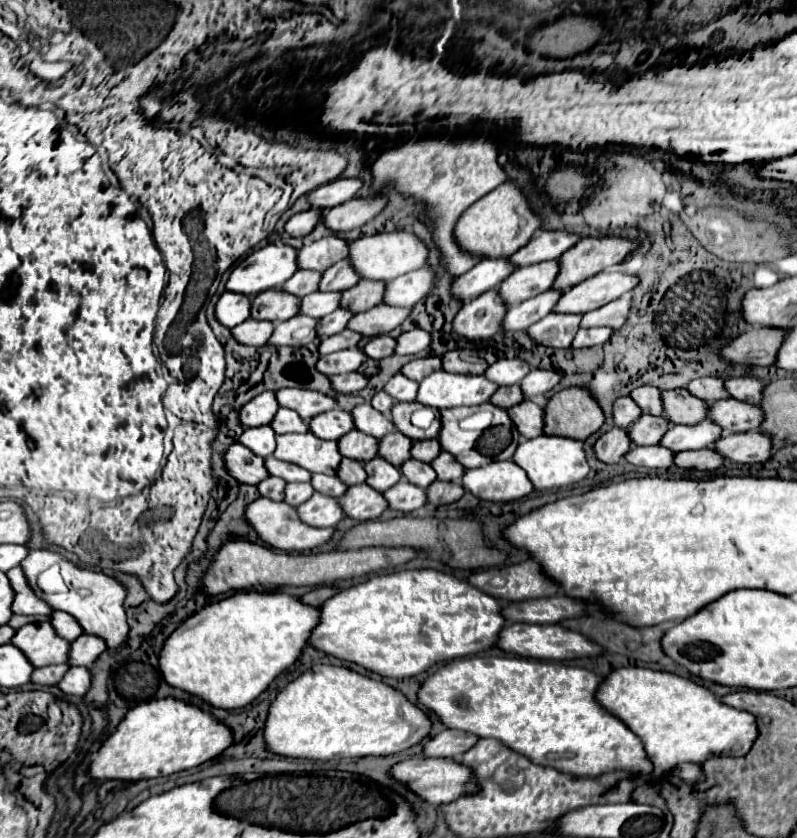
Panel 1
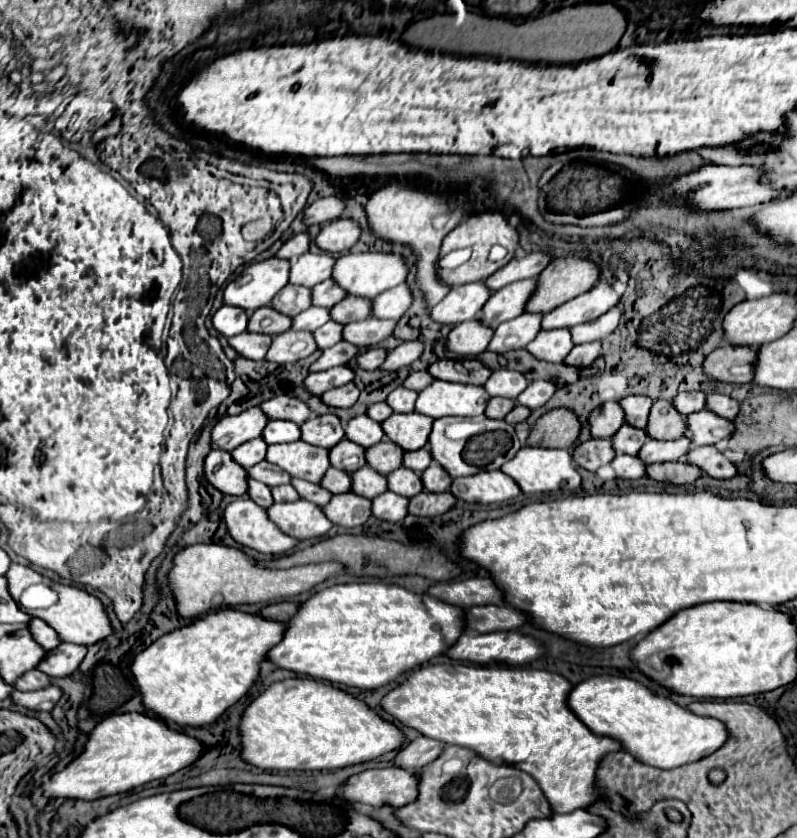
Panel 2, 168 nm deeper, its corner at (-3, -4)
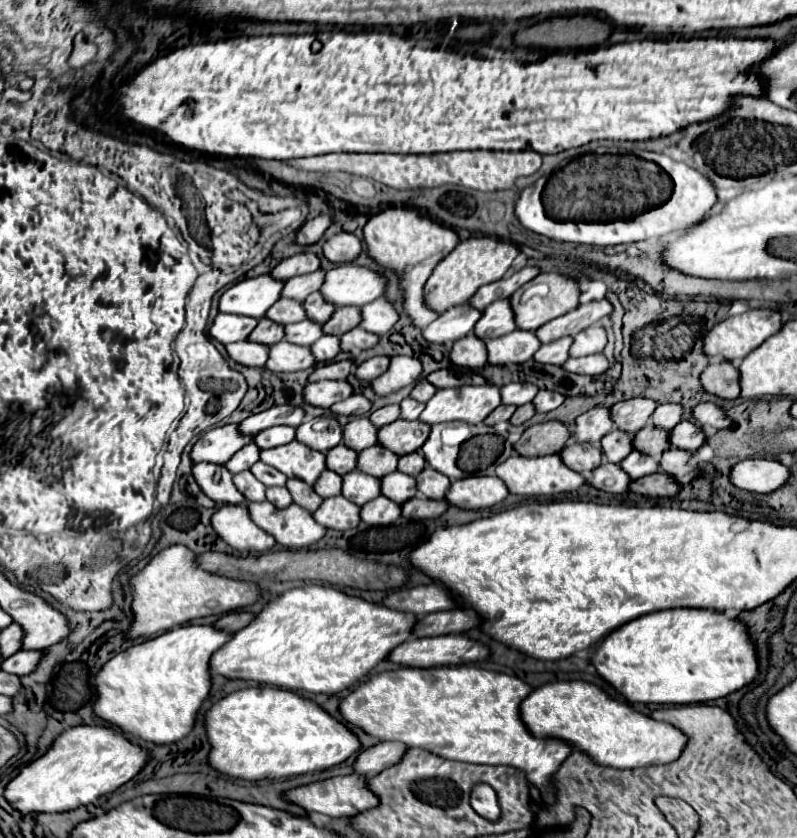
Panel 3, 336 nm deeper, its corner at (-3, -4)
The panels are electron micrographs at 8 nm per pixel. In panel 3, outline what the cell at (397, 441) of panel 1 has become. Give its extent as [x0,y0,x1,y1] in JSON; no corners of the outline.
[356,445,398,479]

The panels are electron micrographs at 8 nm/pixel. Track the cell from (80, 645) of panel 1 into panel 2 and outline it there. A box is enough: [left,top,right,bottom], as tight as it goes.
[40,643,88,677]

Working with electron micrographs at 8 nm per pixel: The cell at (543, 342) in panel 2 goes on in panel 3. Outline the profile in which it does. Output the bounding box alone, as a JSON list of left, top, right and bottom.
[534,337,572,367]

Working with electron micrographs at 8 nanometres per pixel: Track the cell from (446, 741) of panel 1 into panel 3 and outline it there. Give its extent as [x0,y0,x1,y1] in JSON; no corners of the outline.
[354,743,406,775]

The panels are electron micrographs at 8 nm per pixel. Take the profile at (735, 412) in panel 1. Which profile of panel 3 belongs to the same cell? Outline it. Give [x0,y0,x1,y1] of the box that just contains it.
[670,419,706,451]

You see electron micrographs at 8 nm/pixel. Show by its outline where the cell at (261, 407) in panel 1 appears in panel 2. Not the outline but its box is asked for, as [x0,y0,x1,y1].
[212,407,268,451]

